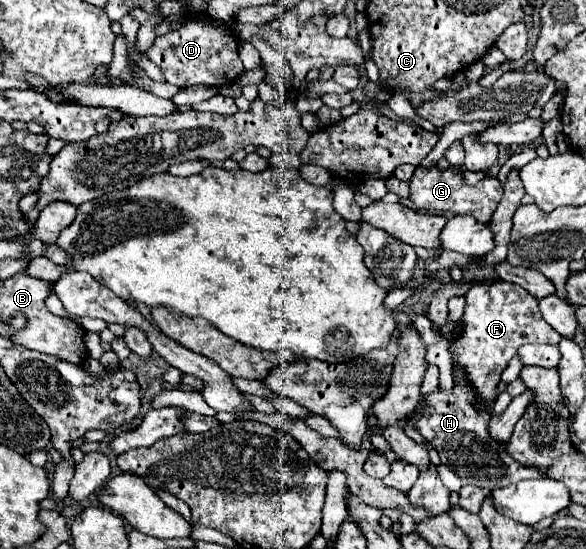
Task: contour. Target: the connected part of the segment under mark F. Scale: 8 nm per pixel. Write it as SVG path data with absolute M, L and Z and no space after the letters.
M495 282L495 284L475 284L471 286L469 294L465 294L465 314L463 314L463 332L457 340L451 342L449 352L457 366L461 364L465 370L465 378L471 388L477 392L481 408L489 410L497 398L497 384L501 380L501 372L505 370L507 362L515 356L517 348L523 344L558 344L561 336L541 318L537 300L529 296L521 286L509 282Z

